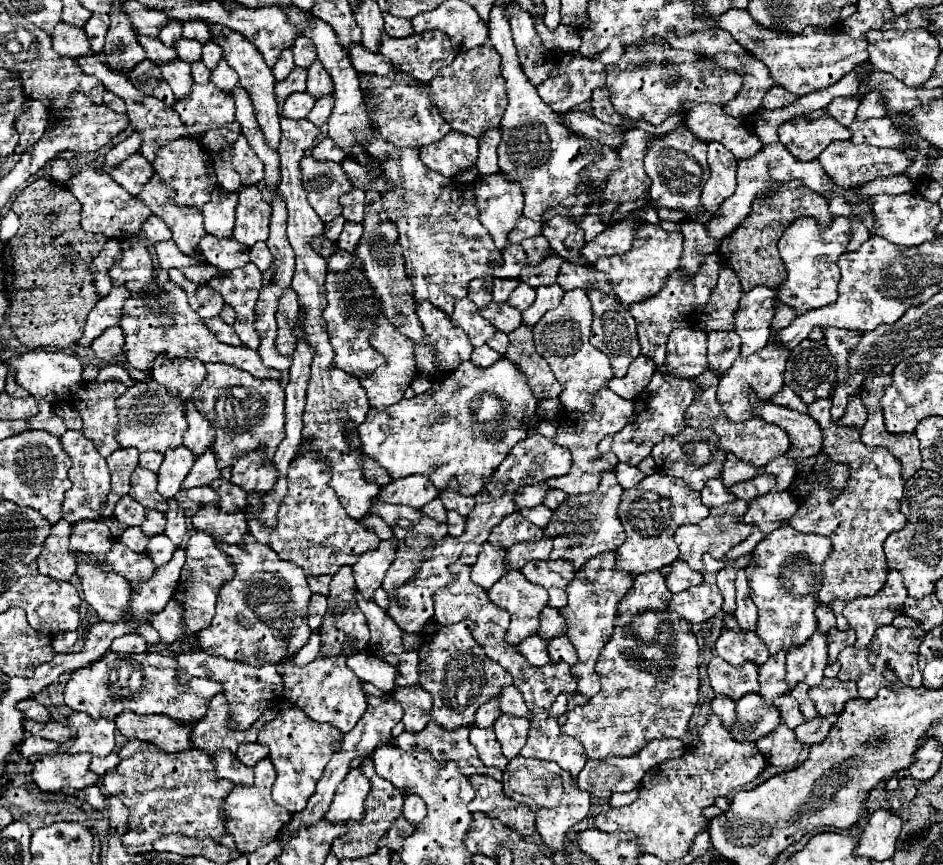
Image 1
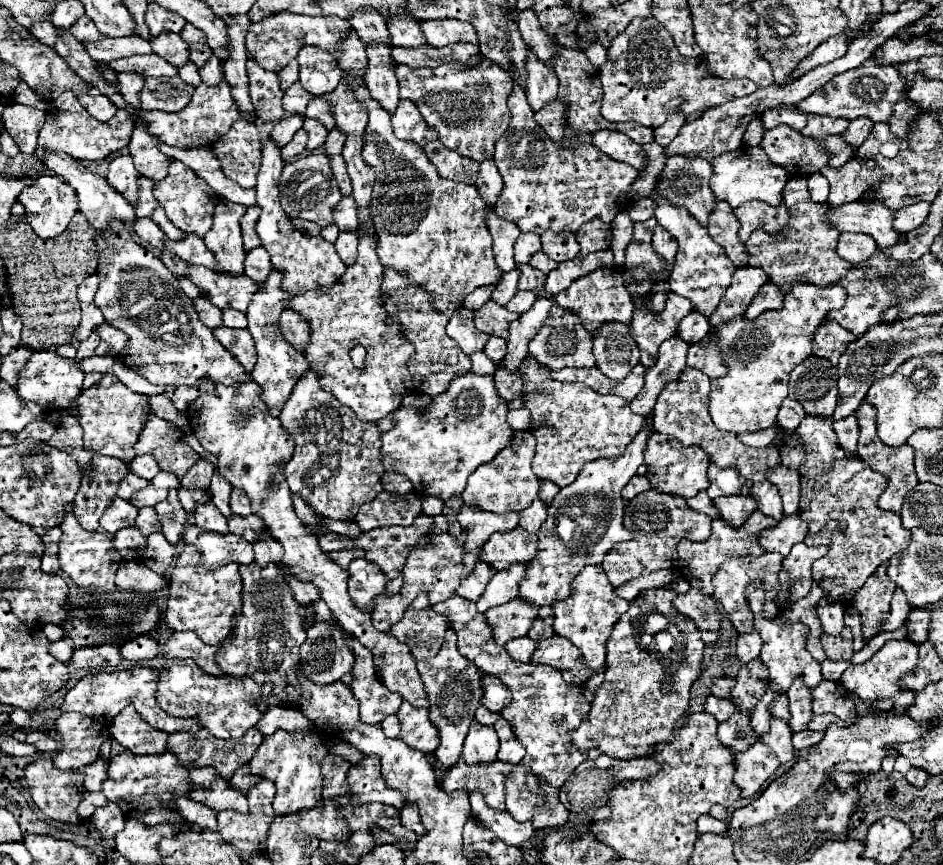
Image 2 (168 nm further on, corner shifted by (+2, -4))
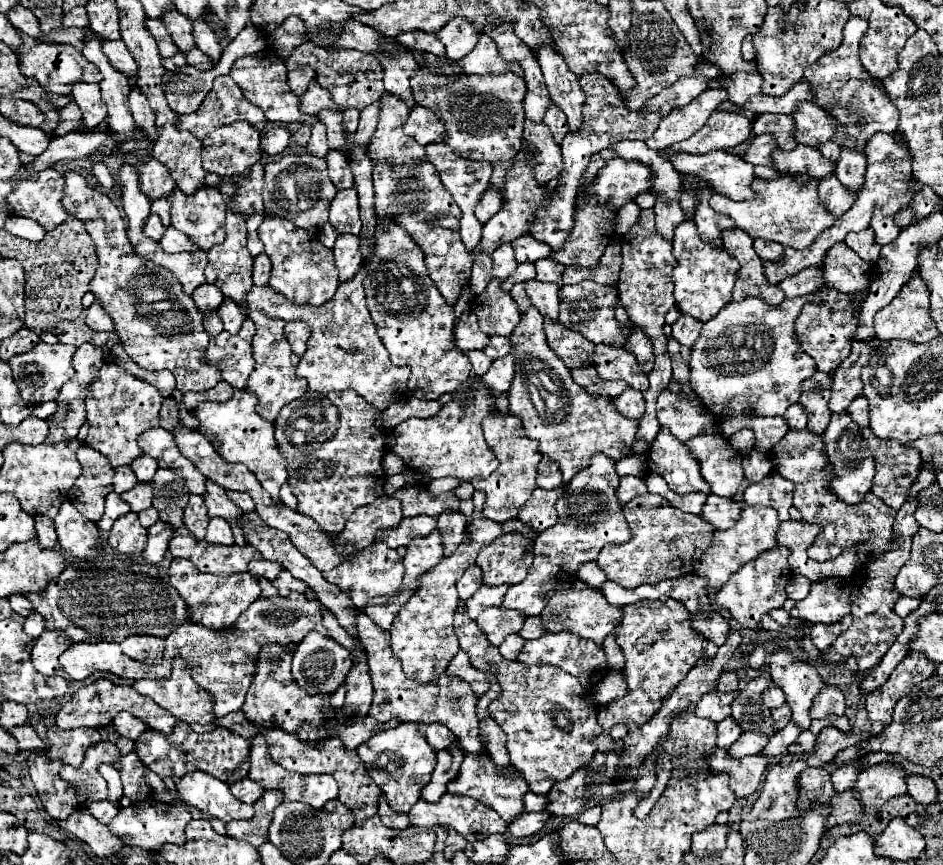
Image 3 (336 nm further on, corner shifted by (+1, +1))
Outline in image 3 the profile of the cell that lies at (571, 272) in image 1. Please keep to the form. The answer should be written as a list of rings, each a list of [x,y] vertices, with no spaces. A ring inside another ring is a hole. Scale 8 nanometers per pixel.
[[[585,280],[573,286],[563,286],[559,290],[559,322],[585,336],[593,344],[607,344],[607,346],[625,346],[627,338],[621,334],[621,328],[617,326],[613,306],[617,302],[617,292],[609,290],[607,286],[601,286],[593,280]]]

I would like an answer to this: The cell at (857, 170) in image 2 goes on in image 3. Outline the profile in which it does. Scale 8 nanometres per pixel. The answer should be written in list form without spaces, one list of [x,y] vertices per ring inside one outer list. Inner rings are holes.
[[[827,176],[819,182],[819,198],[833,216],[843,216],[853,206],[857,196],[849,194],[849,190],[845,190],[835,176]]]

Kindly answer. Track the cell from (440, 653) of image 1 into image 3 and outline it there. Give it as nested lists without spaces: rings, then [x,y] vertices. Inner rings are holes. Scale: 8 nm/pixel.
[[[453,748],[453,750],[439,750],[437,752],[437,766],[431,776],[431,782],[423,786],[421,798],[425,802],[439,802],[439,798],[447,792],[447,784],[457,778],[459,766],[463,762],[463,752]]]

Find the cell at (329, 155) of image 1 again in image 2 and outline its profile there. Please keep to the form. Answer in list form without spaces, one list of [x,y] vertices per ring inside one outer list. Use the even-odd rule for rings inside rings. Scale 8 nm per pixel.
[[[332,129],[332,131],[328,133],[326,143],[324,143],[326,155],[328,155],[328,157],[340,155],[340,153],[342,153],[342,147],[344,147],[344,141],[346,141],[346,135],[340,133],[340,131],[336,131],[336,129]]]

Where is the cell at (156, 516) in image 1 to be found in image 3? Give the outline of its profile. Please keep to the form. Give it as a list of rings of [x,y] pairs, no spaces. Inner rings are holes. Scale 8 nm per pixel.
[[[147,508],[147,510],[139,512],[139,522],[141,522],[141,526],[143,526],[143,528],[153,526],[157,520],[159,520],[159,514],[157,514],[157,510],[155,510],[155,508]]]

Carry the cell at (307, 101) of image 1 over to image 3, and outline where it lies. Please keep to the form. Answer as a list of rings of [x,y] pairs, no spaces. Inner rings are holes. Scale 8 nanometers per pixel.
[[[273,128],[273,130],[267,130],[261,134],[261,154],[267,154],[267,156],[277,156],[281,154],[287,146],[289,146],[289,132],[287,128]]]

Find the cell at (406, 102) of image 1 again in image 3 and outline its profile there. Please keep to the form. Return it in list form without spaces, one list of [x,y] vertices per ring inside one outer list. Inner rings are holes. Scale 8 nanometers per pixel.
[[[417,106],[417,110],[411,110],[409,120],[405,122],[403,130],[407,136],[413,136],[417,142],[427,146],[427,144],[443,142],[445,124],[433,110]]]

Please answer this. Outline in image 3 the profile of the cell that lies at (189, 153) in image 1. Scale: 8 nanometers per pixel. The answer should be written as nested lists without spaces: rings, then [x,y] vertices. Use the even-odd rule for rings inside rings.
[[[201,188],[193,196],[183,194],[181,190],[173,190],[167,200],[171,202],[171,226],[183,232],[203,252],[225,240],[225,200],[221,198],[221,192],[217,192],[217,188]]]

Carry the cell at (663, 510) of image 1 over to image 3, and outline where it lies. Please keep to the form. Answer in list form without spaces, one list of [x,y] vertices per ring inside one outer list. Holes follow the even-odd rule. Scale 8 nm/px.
[[[649,492],[636,496],[631,502],[627,502],[623,506],[623,516],[631,528],[633,538],[625,544],[605,546],[597,558],[597,566],[607,574],[607,580],[613,580],[613,582],[621,584],[623,588],[637,588],[641,584],[655,584],[665,578],[679,578],[679,576],[691,574],[695,550],[707,550],[713,540],[713,532],[715,532],[713,526],[709,526],[709,522],[705,522],[703,518],[699,518],[695,514],[685,514],[685,512],[669,506],[663,497]]]

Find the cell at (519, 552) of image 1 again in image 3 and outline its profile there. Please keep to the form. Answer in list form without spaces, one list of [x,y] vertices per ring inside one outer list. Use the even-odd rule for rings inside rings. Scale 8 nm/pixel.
[[[481,586],[469,600],[465,600],[465,612],[471,620],[477,620],[479,612],[493,608],[493,606],[501,606],[503,596],[507,592],[509,586]]]

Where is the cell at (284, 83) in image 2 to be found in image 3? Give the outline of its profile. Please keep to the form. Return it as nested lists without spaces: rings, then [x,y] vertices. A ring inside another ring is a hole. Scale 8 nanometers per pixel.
[[[303,66],[299,70],[291,70],[289,72],[289,86],[297,96],[301,96],[301,94],[307,92],[307,86],[315,80],[315,76],[317,74],[315,74],[315,70],[311,66]]]

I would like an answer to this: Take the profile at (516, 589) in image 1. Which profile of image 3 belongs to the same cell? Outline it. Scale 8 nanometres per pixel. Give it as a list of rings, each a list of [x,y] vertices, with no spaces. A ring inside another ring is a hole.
[[[501,606],[489,608],[489,610],[481,612],[477,618],[477,624],[487,634],[487,640],[493,646],[499,646],[505,636],[517,634],[521,630],[523,622],[525,622],[525,618],[521,618],[521,614],[515,614],[515,610],[505,610]]]

